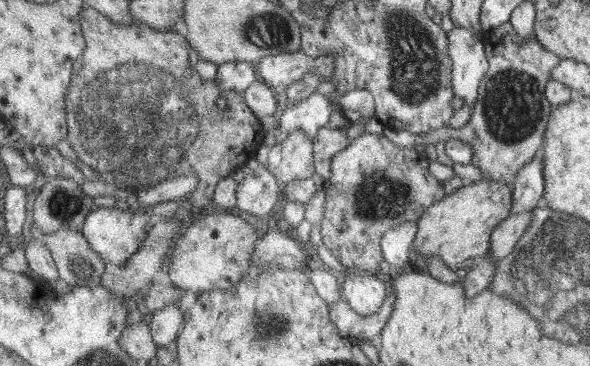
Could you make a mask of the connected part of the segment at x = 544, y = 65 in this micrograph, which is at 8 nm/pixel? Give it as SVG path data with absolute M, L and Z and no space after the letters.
M510 21L495 28L493 33L500 40L488 41L488 61L490 69L488 75L484 77L480 87L480 95L472 115L462 127L459 129L450 129L442 127L436 131L417 134L408 130L400 130L396 128L385 128L381 134L388 140L388 146L395 145L398 147L414 147L421 148L425 144L433 144L442 140L445 142L449 137L464 140L469 145L473 145L475 154L470 163L470 168L479 169L484 173L485 179L497 181L498 183L506 183L508 187L514 188L517 175L531 162L539 149L545 143L545 133L551 113L554 107L551 105L547 96L547 85L552 81L552 72L559 67L561 63L557 53L546 51L534 32L529 38L521 38Z

